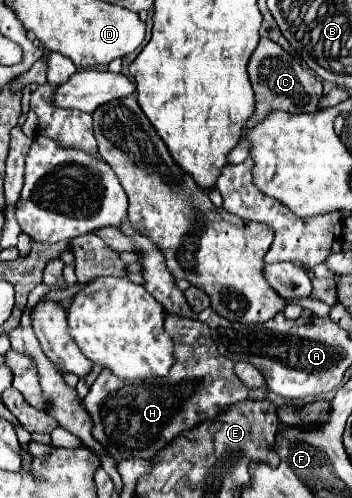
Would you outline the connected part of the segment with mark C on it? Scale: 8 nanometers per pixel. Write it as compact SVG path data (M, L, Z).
M261 37L257 49L253 51L249 59L247 73L251 79L257 103L245 127L255 127L273 109L281 109L287 113L317 113L319 111L319 101L323 97L323 83L315 75L311 75L307 69L303 69L303 65L297 59L291 59L291 55L283 47L279 47L275 41Z

